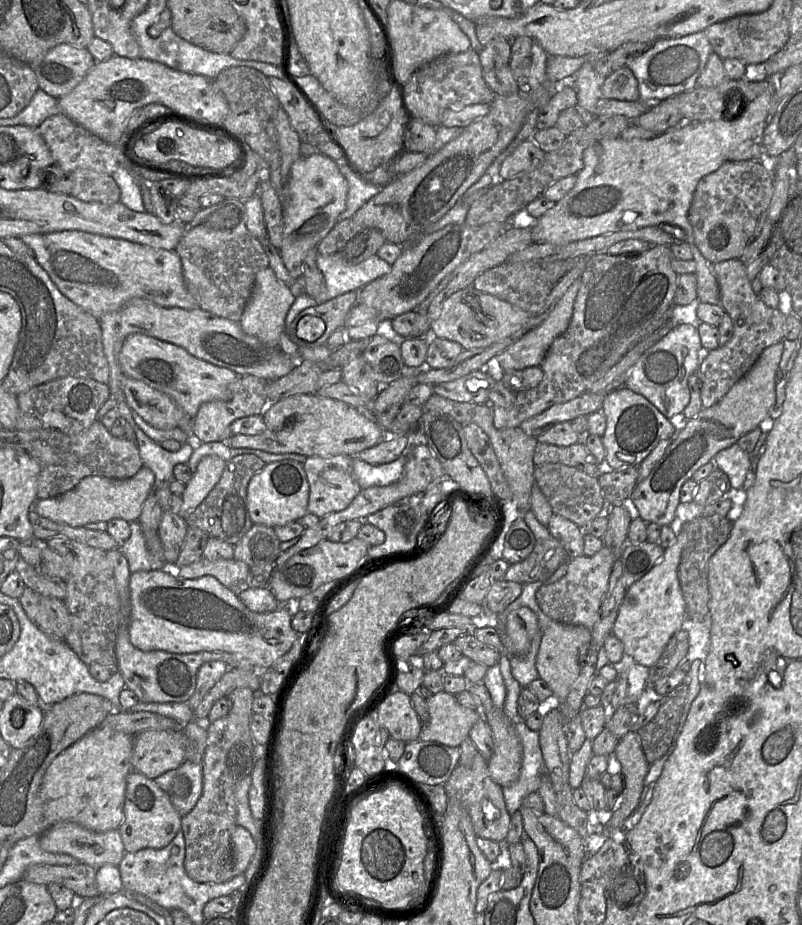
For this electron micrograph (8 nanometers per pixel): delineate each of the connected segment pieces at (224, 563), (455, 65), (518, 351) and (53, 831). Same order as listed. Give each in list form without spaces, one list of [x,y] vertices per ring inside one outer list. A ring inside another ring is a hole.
[[[202,557],[189,565],[175,567],[175,571],[183,579],[213,576],[237,596],[249,588],[248,575],[250,567],[234,558],[209,561]]]
[[[471,48],[463,53],[443,54],[427,62],[401,86],[411,116],[437,128],[441,125],[443,112],[448,108],[490,104],[495,94],[485,82],[482,71],[479,53]]]
[[[578,278],[542,323],[500,352],[496,356],[496,366],[503,371],[539,366],[553,341],[567,330],[580,285]]]
[[[60,822],[52,825],[40,836],[39,845],[46,852],[70,855],[81,864],[95,869],[104,865],[118,867],[124,856],[124,845],[118,830],[97,833],[73,822]]]

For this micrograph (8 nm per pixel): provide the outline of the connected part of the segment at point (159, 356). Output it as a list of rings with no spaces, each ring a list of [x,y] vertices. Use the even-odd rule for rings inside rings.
[[[132,334],[125,339],[120,352],[119,362],[126,377],[145,382],[152,388],[167,394],[182,408],[185,417],[180,422],[180,428],[187,433],[189,439],[192,438],[194,418],[200,406],[206,402],[229,399],[230,385],[240,377],[227,368],[213,365],[192,356],[178,345],[142,334]]]

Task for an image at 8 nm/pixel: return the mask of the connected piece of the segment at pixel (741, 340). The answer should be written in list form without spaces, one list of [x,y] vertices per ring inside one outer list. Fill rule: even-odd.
[[[729,259],[711,265],[720,290],[720,305],[733,323],[733,335],[724,345],[709,350],[698,371],[701,379],[703,408],[709,408],[720,399],[750,370],[762,351],[785,339],[786,316],[778,309],[760,300],[746,274],[746,265],[739,259]]]

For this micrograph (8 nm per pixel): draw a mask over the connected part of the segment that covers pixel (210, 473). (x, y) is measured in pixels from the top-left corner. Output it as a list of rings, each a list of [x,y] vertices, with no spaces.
[[[218,456],[203,457],[192,478],[185,484],[185,491],[181,495],[182,506],[180,515],[184,518],[191,514],[208,496],[219,482],[224,471],[226,461]]]

